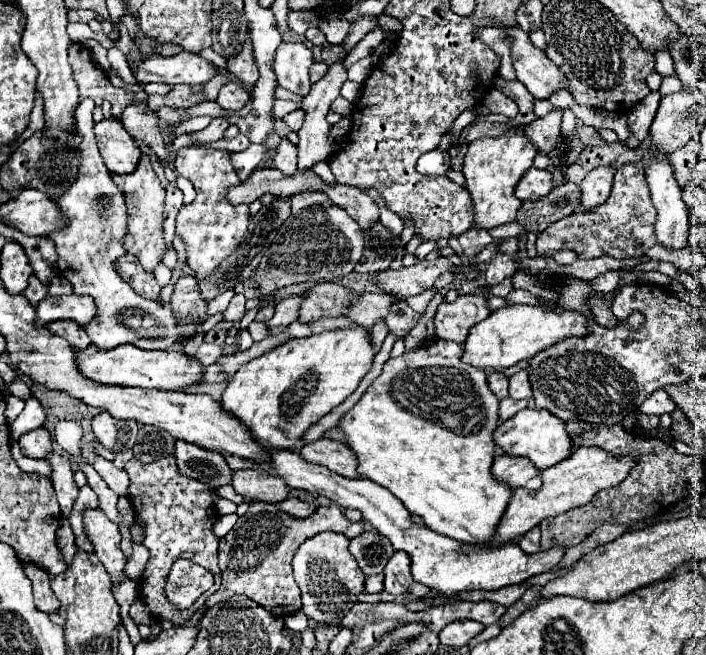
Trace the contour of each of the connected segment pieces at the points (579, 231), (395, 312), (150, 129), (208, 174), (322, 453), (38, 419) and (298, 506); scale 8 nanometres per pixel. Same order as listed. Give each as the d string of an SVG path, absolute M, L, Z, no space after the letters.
M628 162L616 168L612 192L604 204L592 210L574 212L550 224L544 232L538 234L536 250L540 256L552 250L574 250L578 252L578 258L596 258L602 254L608 254L612 258L642 256L658 244L654 236L654 222L656 208L650 200L650 190L644 178L644 166L640 162Z
M396 300L390 306L390 312L386 316L386 324L388 324L390 332L394 332L394 334L398 334L398 338L402 338L408 330L414 328L416 314L412 312L412 308L404 300Z
M146 102L126 106L126 110L122 112L122 124L136 140L142 140L142 142L146 140L146 144L154 148L154 152L162 160L162 168L164 168L168 182L176 184L176 170L170 162L170 150L166 148L164 138L158 130L158 118L154 116L154 112L146 110Z
M204 144L186 146L180 148L176 154L176 170L180 176L188 178L198 196L192 204L182 206L182 210L176 216L176 234L182 238L186 246L186 262L194 270L198 280L208 278L228 256L234 254L234 250L240 246L242 236L248 230L252 214L248 212L248 204L234 206L226 192L232 186L238 186L238 174L230 162L230 152L226 150L214 150Z
M322 438L302 446L300 456L306 462L316 462L326 466L332 474L338 474L344 478L358 478L356 456L348 450L348 446L344 446L344 442Z
M36 398L26 400L26 406L20 412L20 416L14 422L10 422L10 436L12 436L12 440L18 440L22 434L26 434L30 430L36 430L38 426L44 426L46 420L48 420L48 414L42 408L42 404L38 404Z
M288 498L286 502L280 504L280 508L282 508L284 512L296 516L296 518L306 518L306 516L310 516L310 514L316 510L316 504L318 504L316 500L314 500L314 502L304 502L304 500L300 500L300 498Z

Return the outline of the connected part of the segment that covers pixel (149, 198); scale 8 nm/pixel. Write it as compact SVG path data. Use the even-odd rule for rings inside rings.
M142 154L136 170L132 174L126 174L124 182L124 194L128 202L128 238L126 238L126 252L134 254L146 272L152 272L154 266L162 260L164 254L164 238L162 238L162 212L164 212L164 196L166 190L158 178L158 174L152 170L148 154Z

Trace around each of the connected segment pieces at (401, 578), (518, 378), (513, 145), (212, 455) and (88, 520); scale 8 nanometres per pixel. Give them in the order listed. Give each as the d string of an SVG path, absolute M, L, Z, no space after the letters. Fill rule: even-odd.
M396 550L384 568L384 590L390 594L404 594L412 584L410 556L404 550Z
M522 370L522 372L518 372L518 374L514 374L510 378L508 394L514 400L522 400L522 398L530 398L532 396L532 390L530 390L530 384L528 384L528 372L526 370Z
M506 130L496 138L482 136L468 144L462 172L466 176L466 188L474 202L476 226L490 230L494 226L516 220L516 212L522 202L514 196L514 186L522 178L522 174L532 166L536 154L538 148L532 146L532 140L522 130Z
M188 442L174 444L174 458L178 462L178 470L182 476L206 482L214 488L230 484L232 470L226 464L224 456L218 452L200 450Z
M102 508L84 510L84 532L94 544L94 554L108 570L112 582L118 582L124 576L124 554L120 550L122 534L114 522L108 520Z

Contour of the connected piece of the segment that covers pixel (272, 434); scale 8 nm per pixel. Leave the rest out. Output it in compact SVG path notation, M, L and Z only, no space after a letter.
M360 324L344 330L326 330L308 338L292 338L286 344L280 344L274 350L250 360L248 364L242 364L222 394L222 408L238 416L252 430L252 436L256 436L256 440L266 448L298 448L298 440L304 436L310 424L318 422L358 388L360 380L372 368L374 356L376 350L372 346L370 330Z

